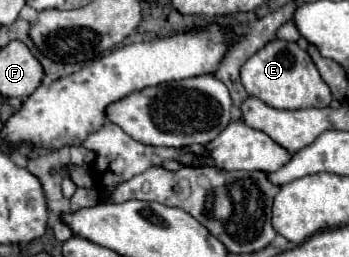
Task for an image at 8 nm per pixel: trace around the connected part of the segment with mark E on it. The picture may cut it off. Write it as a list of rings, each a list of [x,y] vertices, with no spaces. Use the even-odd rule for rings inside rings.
[[[273,39],[241,67],[241,83],[249,95],[255,95],[265,105],[275,109],[307,109],[307,107],[329,107],[333,101],[329,85],[321,79],[309,53],[299,49],[293,41]]]

